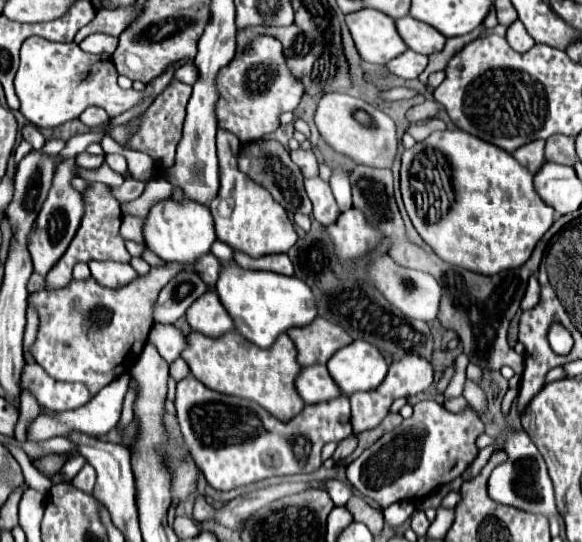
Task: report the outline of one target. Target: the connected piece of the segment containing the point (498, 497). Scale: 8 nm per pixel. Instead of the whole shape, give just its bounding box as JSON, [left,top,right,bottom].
[487,427,559,519]

